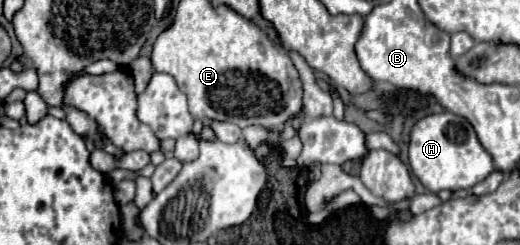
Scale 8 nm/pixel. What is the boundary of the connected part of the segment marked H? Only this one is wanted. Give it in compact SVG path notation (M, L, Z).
M450 111L426 115L418 123L414 123L410 131L408 157L414 177L430 193L438 193L442 189L470 189L484 177L488 177L494 169L490 153L480 145L472 125L464 117L458 117Z

